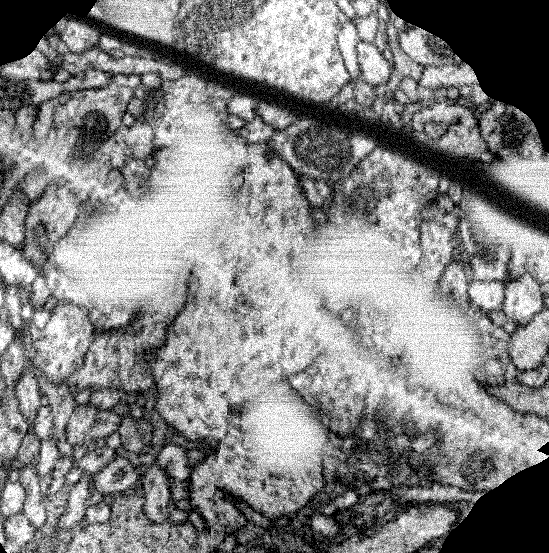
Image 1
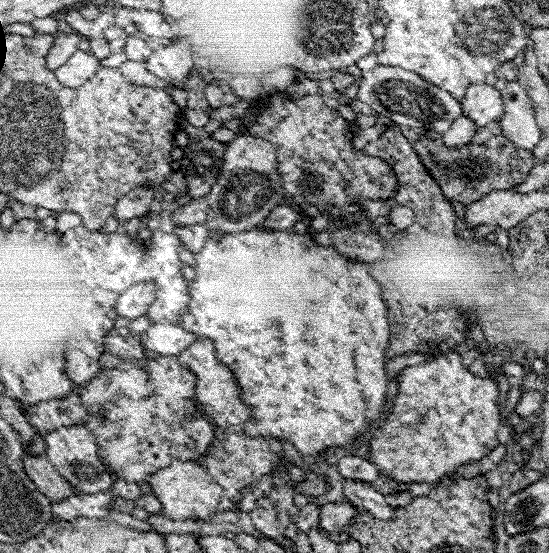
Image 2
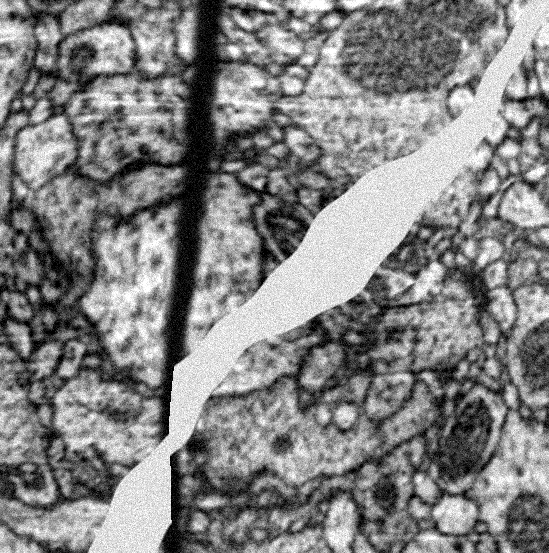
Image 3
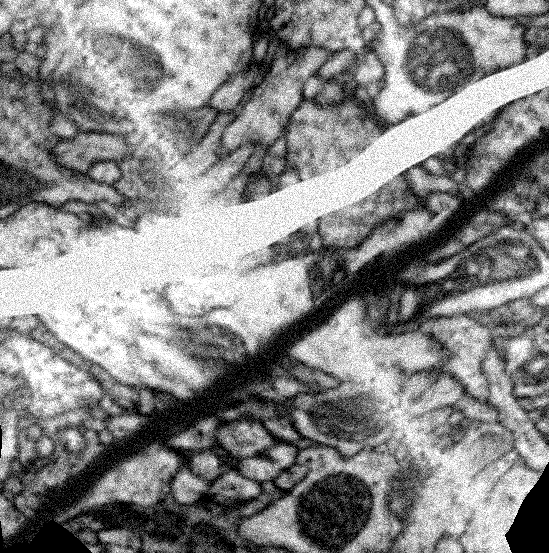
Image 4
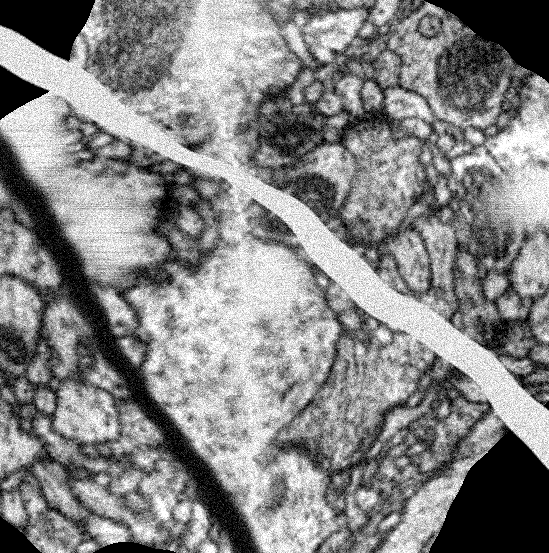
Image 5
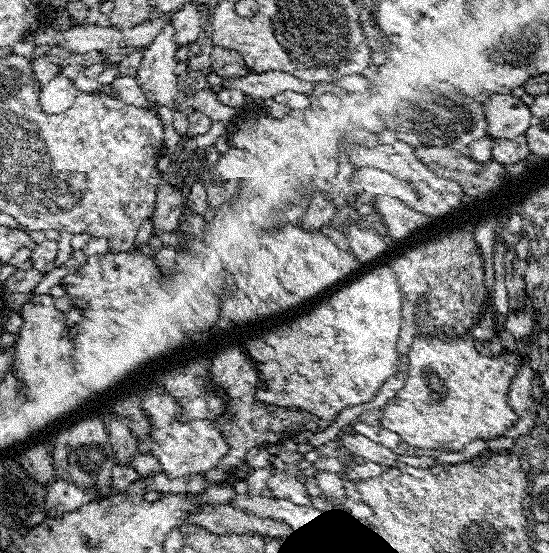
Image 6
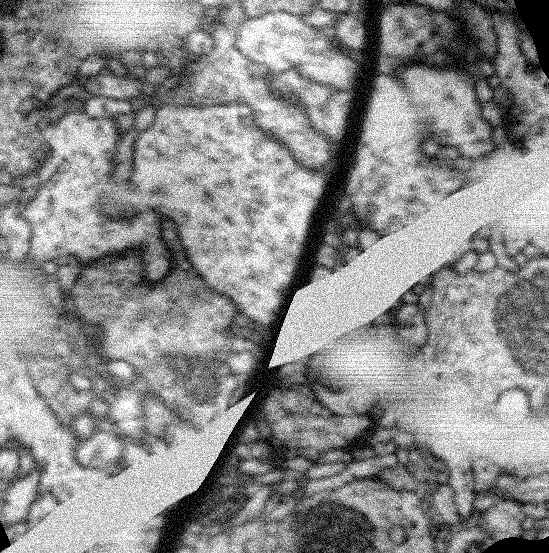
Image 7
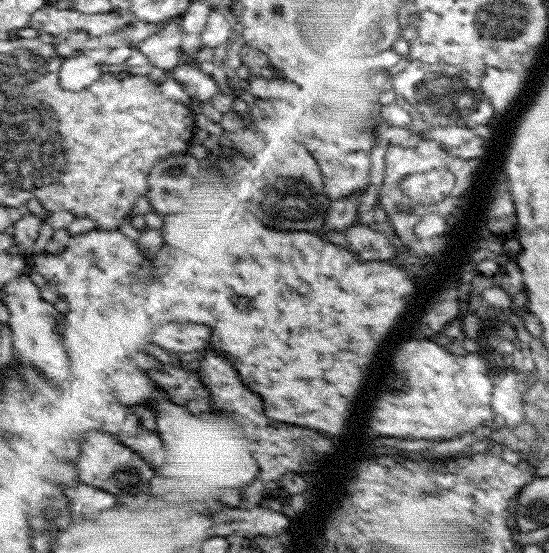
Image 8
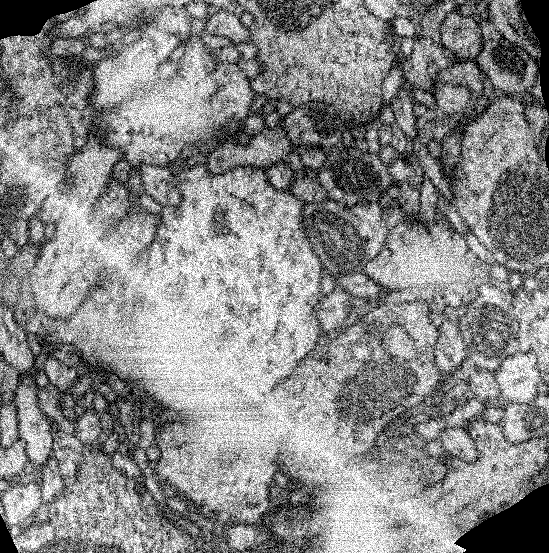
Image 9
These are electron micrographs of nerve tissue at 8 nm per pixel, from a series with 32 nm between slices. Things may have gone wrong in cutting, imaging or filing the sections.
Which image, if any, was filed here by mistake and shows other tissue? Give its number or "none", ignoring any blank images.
4

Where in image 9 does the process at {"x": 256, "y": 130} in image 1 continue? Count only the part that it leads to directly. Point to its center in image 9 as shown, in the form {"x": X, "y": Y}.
{"x": 280, "y": 176}

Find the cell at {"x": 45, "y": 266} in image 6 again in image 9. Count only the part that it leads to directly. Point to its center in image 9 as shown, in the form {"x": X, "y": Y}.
{"x": 221, "y": 24}

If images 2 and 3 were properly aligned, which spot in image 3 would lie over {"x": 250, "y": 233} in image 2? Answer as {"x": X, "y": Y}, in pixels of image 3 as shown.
{"x": 253, "y": 231}

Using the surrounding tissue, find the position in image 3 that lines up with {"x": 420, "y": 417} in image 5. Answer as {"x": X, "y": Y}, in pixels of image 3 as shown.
{"x": 282, "y": 513}

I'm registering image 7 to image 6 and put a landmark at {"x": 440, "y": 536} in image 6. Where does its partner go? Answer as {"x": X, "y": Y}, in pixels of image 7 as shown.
{"x": 18, "y": 28}

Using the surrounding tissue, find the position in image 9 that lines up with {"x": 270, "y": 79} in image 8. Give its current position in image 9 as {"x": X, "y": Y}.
{"x": 443, "y": 173}

